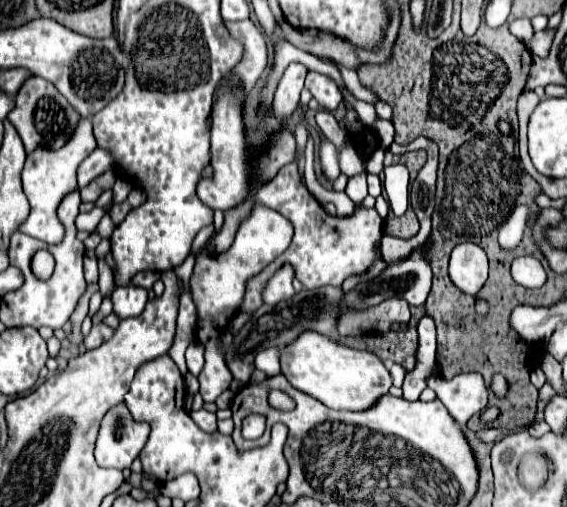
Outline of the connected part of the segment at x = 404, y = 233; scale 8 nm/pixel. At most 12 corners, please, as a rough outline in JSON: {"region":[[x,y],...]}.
{"region":[[412,207],[401,217],[391,209],[384,223],[385,235],[409,239],[419,231]]}

